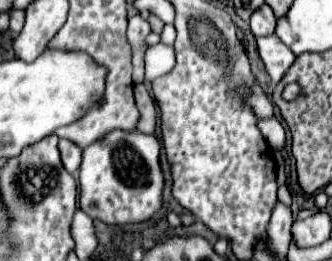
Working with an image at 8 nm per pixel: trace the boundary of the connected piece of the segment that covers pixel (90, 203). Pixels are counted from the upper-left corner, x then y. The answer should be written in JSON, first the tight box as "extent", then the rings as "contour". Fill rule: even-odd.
{"extent":[80,130,164,224],"contour":[[[114,130],[90,144],[80,166],[80,210],[104,224],[144,224],[162,210],[164,174],[160,166],[162,144],[156,136]]]}

